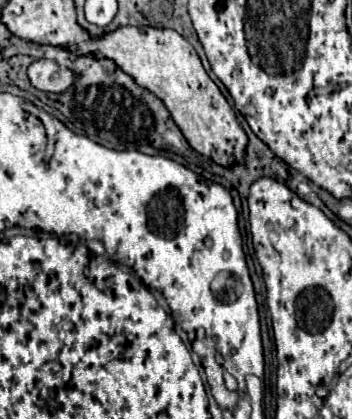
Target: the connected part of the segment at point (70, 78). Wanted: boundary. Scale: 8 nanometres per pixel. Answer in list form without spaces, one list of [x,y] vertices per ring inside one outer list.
[[[40,59],[32,63],[28,67],[28,77],[36,89],[50,91],[50,93],[66,91],[76,81],[76,75],[72,71],[60,69],[56,63],[48,59]]]

